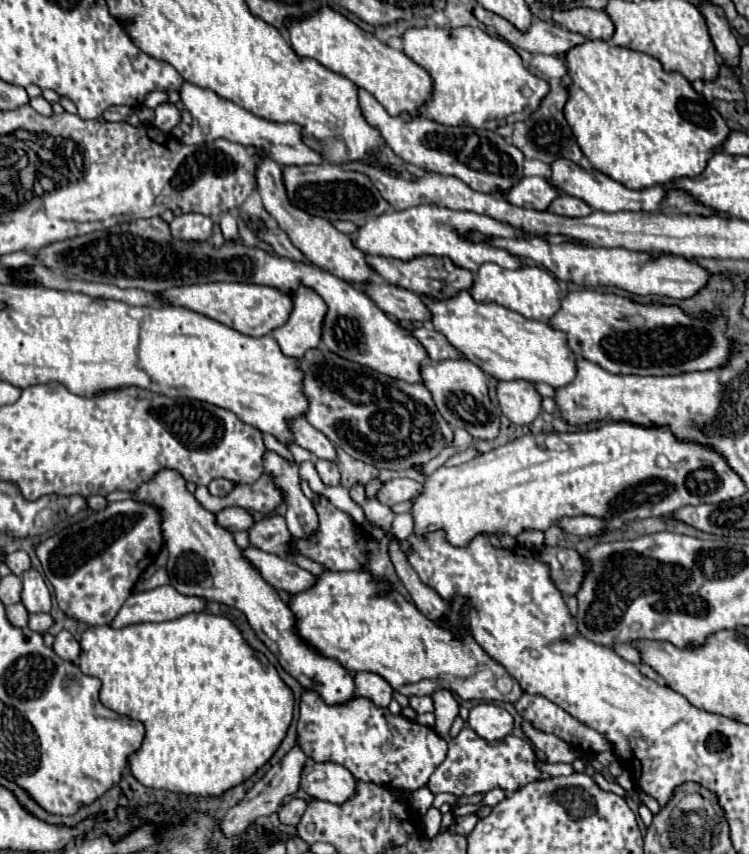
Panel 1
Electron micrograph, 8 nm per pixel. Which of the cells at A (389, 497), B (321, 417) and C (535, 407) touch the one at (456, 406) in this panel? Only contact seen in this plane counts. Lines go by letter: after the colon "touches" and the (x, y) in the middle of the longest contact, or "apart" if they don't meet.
A: apart
B: touches (437, 407)
C: touches (499, 408)

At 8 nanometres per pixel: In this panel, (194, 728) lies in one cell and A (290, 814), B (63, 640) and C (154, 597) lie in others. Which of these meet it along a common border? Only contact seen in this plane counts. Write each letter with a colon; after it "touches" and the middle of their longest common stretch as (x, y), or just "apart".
A: apart
B: touches (80, 652)
C: touches (156, 621)

